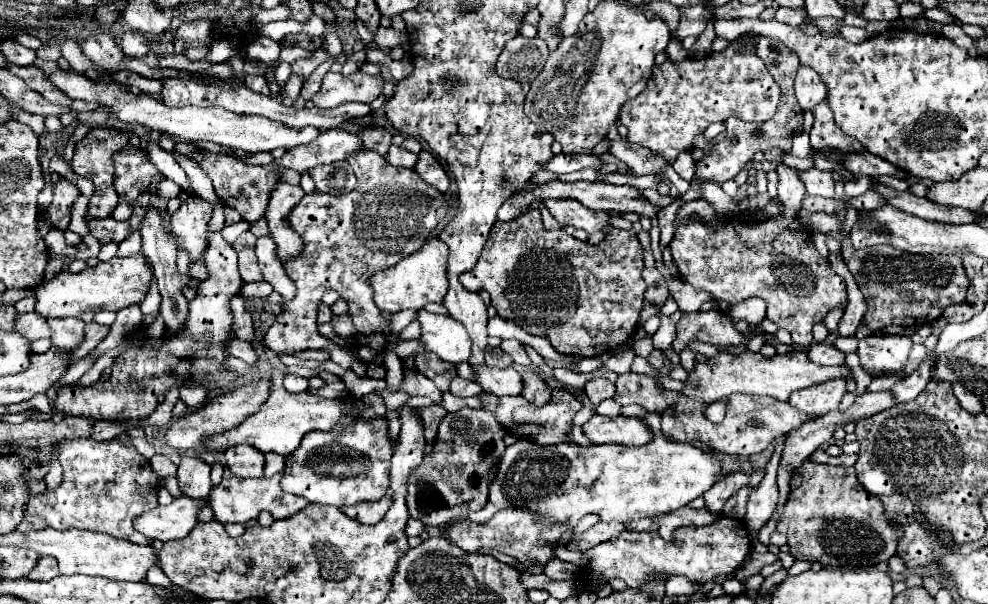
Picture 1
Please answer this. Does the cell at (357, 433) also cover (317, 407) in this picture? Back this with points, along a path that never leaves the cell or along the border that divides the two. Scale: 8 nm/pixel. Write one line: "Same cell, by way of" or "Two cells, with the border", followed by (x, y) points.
Two cells, with the border (300, 443), (307, 433), (314, 430), (328, 431), (336, 424), (352, 425), (352, 422), (355, 422), (358, 418), (371, 420), (377, 417), (386, 417)

